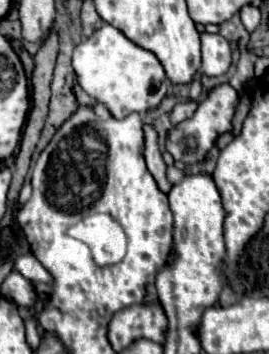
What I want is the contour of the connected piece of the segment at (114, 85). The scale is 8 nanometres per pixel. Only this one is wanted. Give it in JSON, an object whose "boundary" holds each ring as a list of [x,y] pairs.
{"boundary":[[[103,25],[75,47],[73,69],[81,89],[95,101],[103,103],[117,119],[123,119],[129,113],[143,113],[161,107],[171,85],[159,59],[131,43],[119,29],[111,25]]]}

